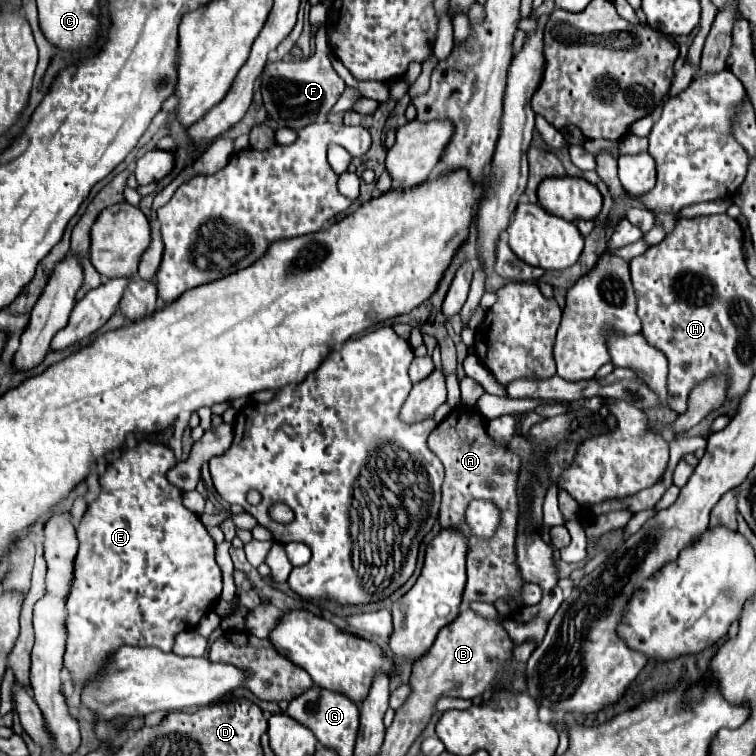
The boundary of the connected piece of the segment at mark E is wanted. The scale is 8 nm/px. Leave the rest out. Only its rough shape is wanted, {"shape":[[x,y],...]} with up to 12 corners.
{"shape":[[152,441],[76,529],[64,667],[172,651],[222,593]]}

